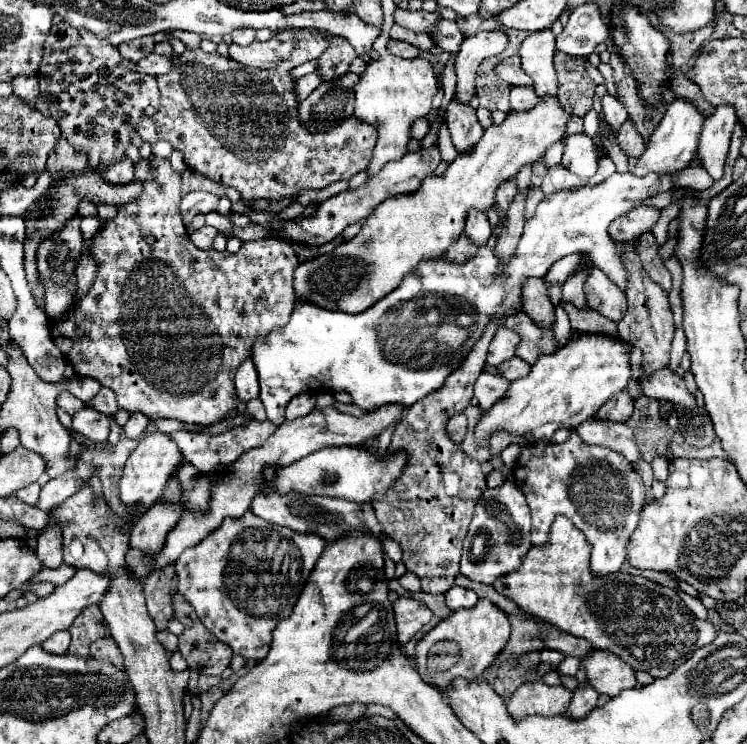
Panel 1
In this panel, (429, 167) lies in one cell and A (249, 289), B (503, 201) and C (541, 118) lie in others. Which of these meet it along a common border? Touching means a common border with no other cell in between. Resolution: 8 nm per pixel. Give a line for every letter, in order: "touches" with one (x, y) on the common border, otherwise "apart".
A: touches (281, 238)
B: apart
C: touches (395, 195)

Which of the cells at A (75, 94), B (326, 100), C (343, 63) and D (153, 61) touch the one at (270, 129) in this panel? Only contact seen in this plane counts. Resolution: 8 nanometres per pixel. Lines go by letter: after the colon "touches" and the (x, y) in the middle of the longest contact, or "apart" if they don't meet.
A: touches (159, 105)
B: touches (317, 131)
C: touches (325, 47)
D: touches (170, 70)

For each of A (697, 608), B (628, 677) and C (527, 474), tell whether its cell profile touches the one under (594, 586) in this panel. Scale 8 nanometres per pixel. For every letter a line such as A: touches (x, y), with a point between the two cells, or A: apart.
A: touches (689, 608)
B: touches (617, 656)
C: touches (585, 538)

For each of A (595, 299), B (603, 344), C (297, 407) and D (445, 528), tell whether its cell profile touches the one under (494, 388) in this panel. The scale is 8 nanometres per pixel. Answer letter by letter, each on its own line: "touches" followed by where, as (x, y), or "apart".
A: apart
B: touches (498, 398)
C: apart
D: touches (474, 382)

